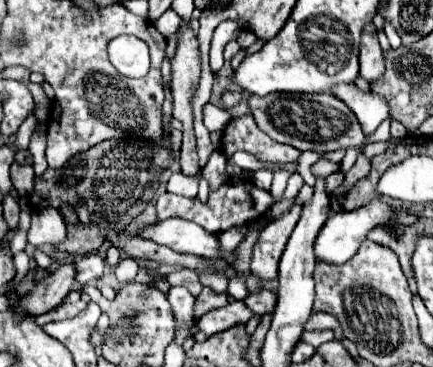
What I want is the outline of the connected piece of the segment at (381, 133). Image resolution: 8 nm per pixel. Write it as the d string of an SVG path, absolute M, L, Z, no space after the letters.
M385 120L371 136L365 138L363 144L371 144L371 142L379 142L379 140L389 140L389 136L391 136L391 134L389 134L389 122L391 122L391 120Z

